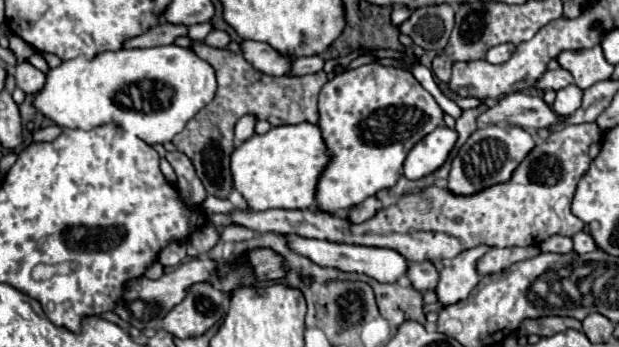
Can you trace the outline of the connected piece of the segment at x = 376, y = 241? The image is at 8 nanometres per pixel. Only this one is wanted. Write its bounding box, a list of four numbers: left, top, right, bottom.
[205,123,603,261]

